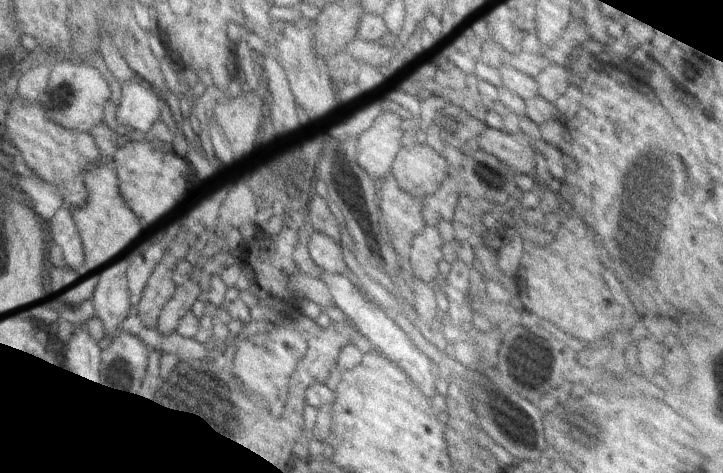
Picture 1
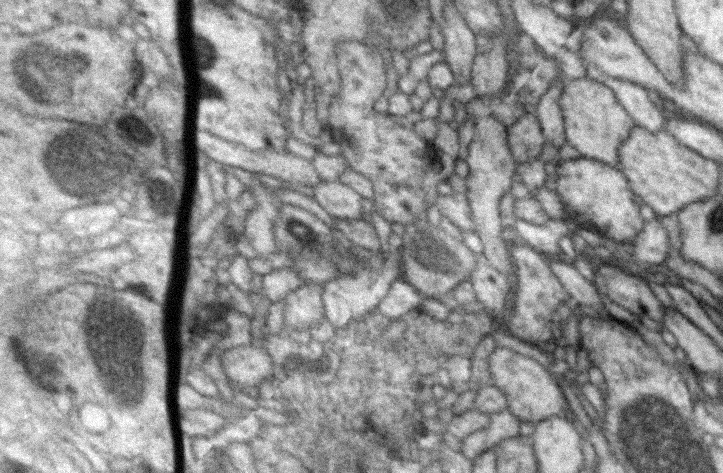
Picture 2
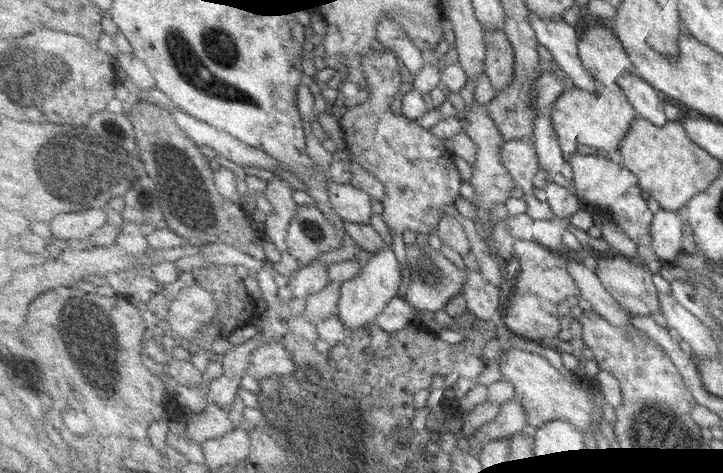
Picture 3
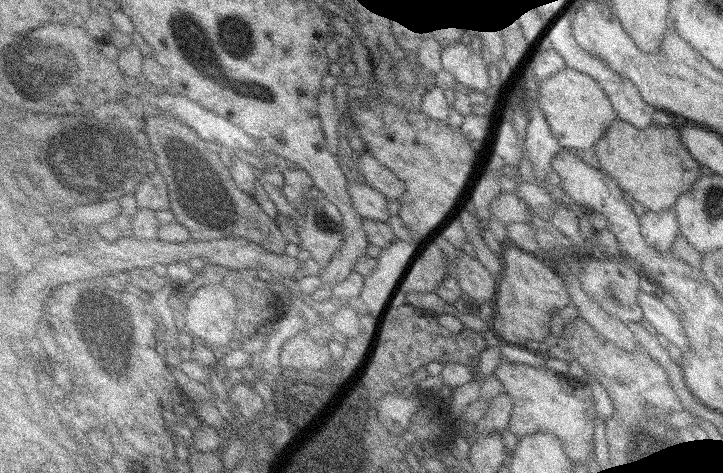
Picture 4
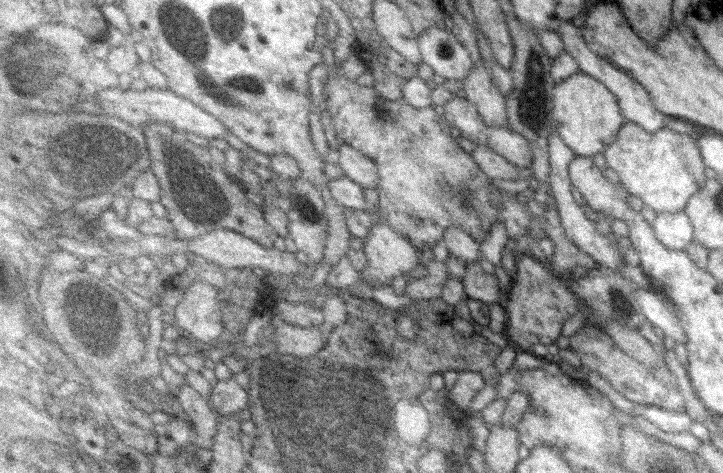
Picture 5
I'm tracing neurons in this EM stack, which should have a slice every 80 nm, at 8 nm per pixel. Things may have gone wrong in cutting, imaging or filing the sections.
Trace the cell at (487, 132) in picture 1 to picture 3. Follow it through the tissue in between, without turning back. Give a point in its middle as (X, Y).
(274, 360)

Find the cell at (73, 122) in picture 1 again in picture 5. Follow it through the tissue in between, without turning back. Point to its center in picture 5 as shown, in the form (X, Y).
(722, 212)

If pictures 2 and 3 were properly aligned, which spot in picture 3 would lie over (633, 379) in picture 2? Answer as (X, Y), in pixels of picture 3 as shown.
(637, 375)

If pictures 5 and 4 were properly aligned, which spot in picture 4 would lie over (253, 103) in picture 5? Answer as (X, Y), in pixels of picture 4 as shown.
(264, 110)

